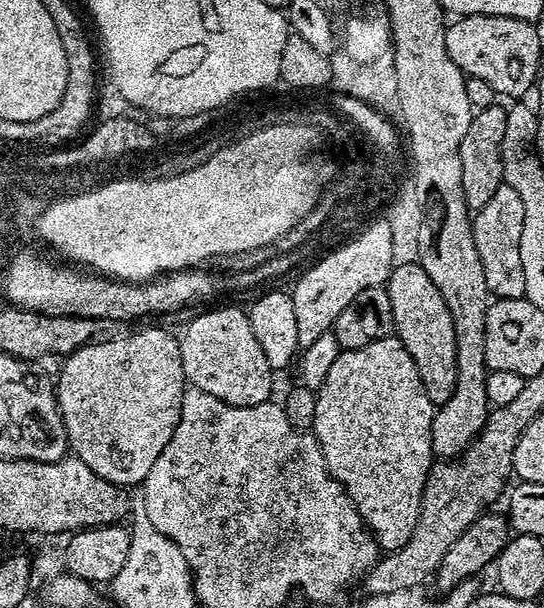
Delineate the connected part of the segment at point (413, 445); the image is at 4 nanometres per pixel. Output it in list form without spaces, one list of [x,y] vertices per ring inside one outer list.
[[[396,335],[384,336],[367,346],[346,348],[339,354],[339,358],[335,358],[335,363],[331,365],[331,370],[323,381],[323,386],[316,389],[316,394],[315,422],[311,431],[317,437],[327,470],[345,487],[346,494],[355,502],[355,506],[361,515],[361,521],[373,533],[373,539],[376,540],[378,549],[385,554],[399,550],[400,547],[407,544],[412,531],[415,530],[425,483],[429,477],[429,470],[435,463],[433,447],[431,446],[431,422],[433,421],[435,405],[427,398],[427,390],[423,390],[423,382],[419,378],[419,370],[411,358],[411,354],[407,354],[403,342],[398,340]]]

